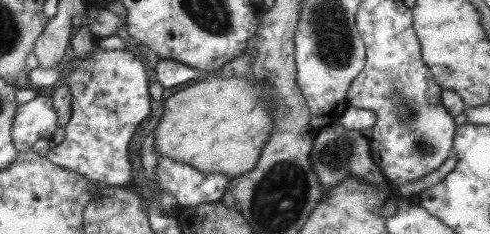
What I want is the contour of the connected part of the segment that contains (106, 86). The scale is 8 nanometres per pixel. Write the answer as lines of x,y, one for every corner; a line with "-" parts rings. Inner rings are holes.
84,24
71,36
69,51
75,57
75,70
71,70
62,83
69,86
72,96
71,120
65,127
65,140
45,158
101,186
123,187
131,178
129,142
141,120
151,114
147,70
133,51
101,50
99,38

